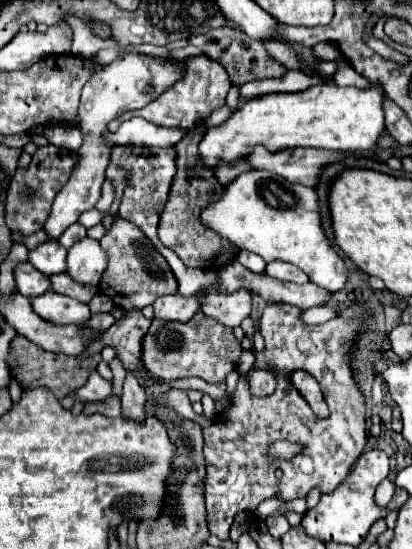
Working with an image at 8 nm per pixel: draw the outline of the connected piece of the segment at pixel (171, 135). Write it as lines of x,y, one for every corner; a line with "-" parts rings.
131,118
131,120
123,122
115,134
107,132
105,140
109,144
121,144
121,146
161,146
161,148
167,148
167,146
175,146
185,134
187,134
187,130
161,128
161,126
153,126
151,122
147,122
143,118

